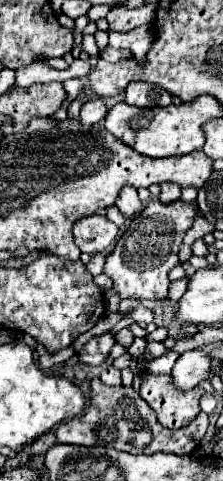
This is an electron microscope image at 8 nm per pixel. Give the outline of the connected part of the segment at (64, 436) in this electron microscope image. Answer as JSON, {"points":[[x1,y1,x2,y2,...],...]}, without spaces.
{"points":[[100,378,90,380,88,406,84,412,56,430,56,442,76,444,76,446,110,446,130,454,154,454,154,452,172,452,172,454,190,454,194,450,194,440,188,432,166,430,158,424,154,410,140,398,132,386,106,386]]}

